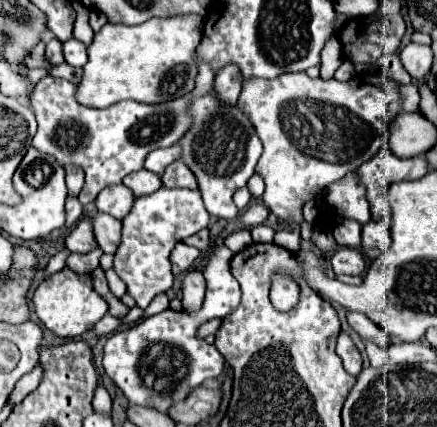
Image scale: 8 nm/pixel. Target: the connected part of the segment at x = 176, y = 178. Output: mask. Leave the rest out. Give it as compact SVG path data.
M172 162L164 174L162 174L162 184L166 188L190 188L196 190L196 180L194 174L182 164L182 162Z

